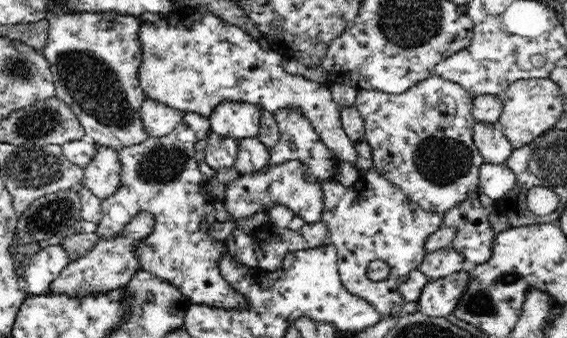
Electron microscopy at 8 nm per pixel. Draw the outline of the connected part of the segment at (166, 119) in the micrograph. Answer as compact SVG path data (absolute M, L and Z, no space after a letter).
M146 99L142 102L140 116L148 133L148 136L160 138L162 135L170 134L180 122L183 112L170 108L166 104L156 102L154 99Z

